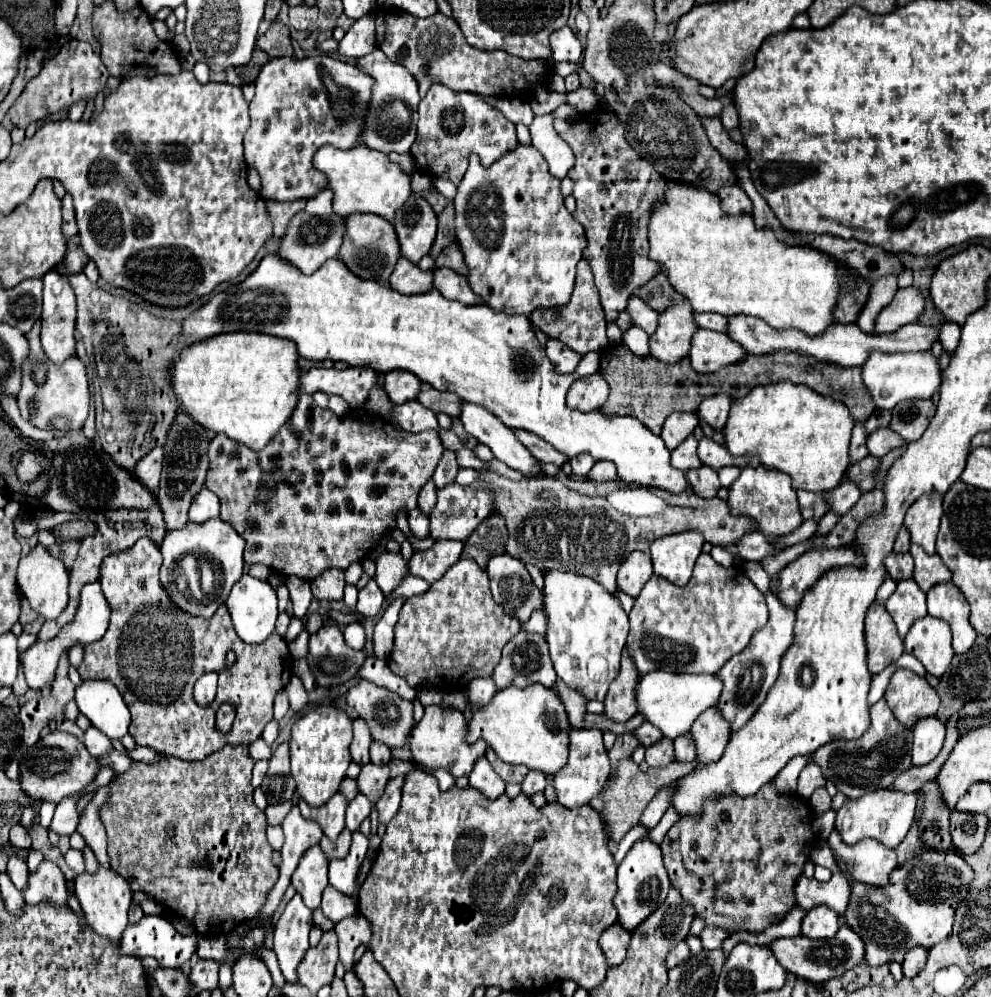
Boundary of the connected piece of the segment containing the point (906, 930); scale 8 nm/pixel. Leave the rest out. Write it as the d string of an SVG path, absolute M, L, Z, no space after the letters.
M936 853L914 857L912 861L900 865L886 887L872 887L852 881L844 863L836 859L842 873L850 879L854 899L850 901L850 911L846 911L846 923L864 939L866 963L884 965L904 961L904 955L912 947L934 947L952 935L952 925L956 909L962 899L966 899L968 887L974 881L974 871L958 853Z

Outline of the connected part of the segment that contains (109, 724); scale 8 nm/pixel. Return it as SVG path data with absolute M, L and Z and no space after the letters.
M84 681L76 687L76 703L80 713L86 715L90 723L110 739L120 741L128 733L130 711L112 683Z

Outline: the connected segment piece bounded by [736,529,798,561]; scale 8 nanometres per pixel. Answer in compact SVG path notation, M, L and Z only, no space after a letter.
M798 529L792 531L792 535L782 535L780 539L772 541L772 543L766 535L754 531L736 543L736 553L746 561L762 561L764 557L778 555L780 551L784 551L796 543L798 543Z

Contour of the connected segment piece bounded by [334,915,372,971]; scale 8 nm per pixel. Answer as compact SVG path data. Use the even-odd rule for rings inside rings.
M352 915L336 923L334 927L338 935L338 947L340 947L340 961L344 969L352 969L354 963L354 949L364 943L368 945L372 941L372 925L368 923L366 917L362 915ZM350 965L350 967L348 967Z

